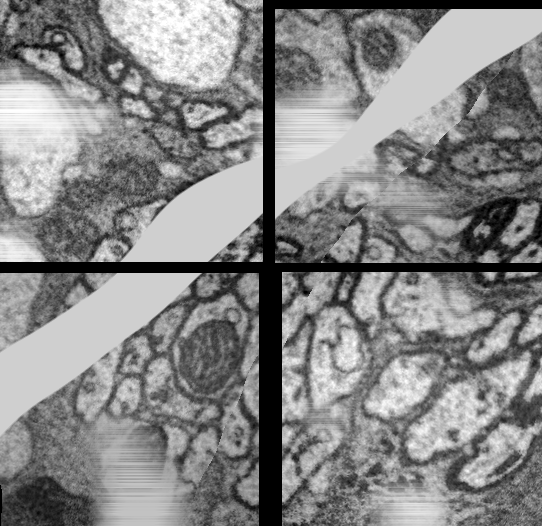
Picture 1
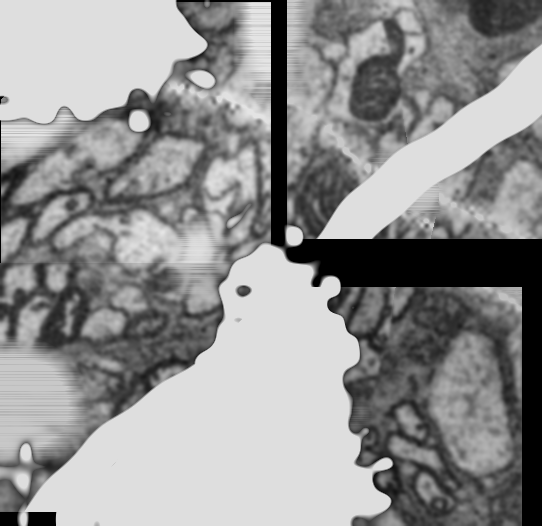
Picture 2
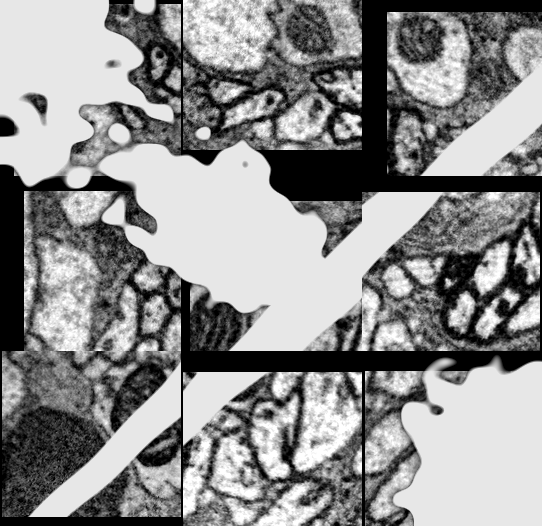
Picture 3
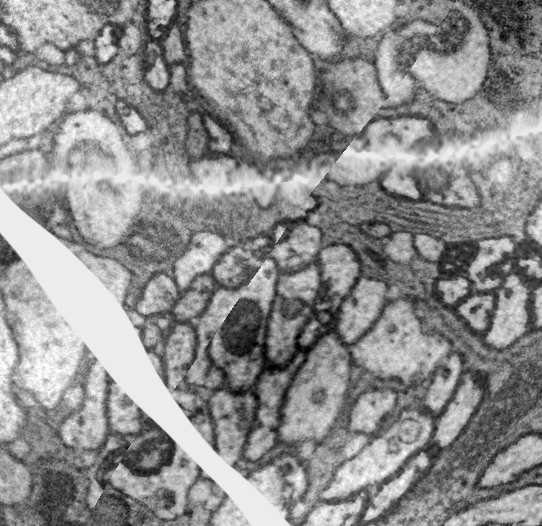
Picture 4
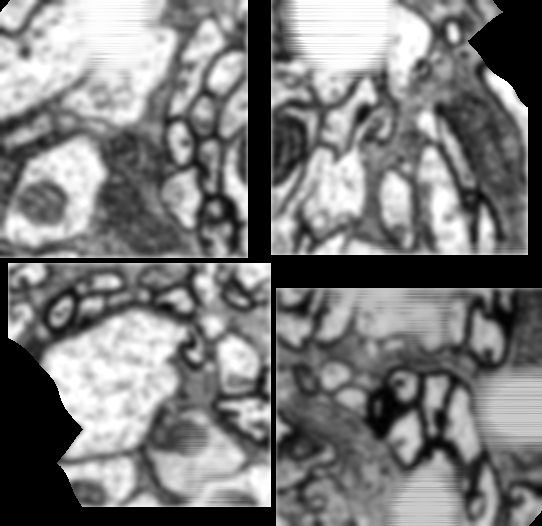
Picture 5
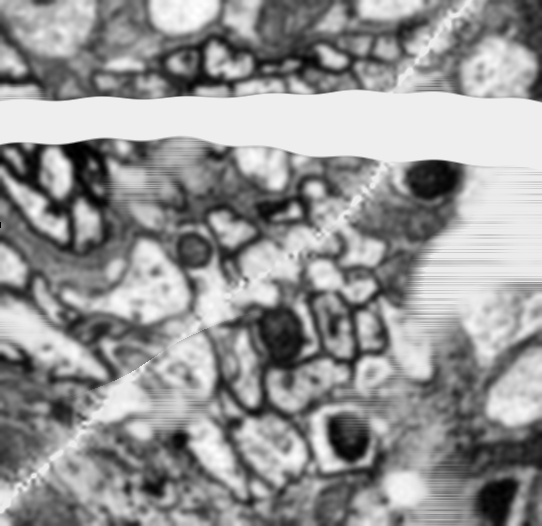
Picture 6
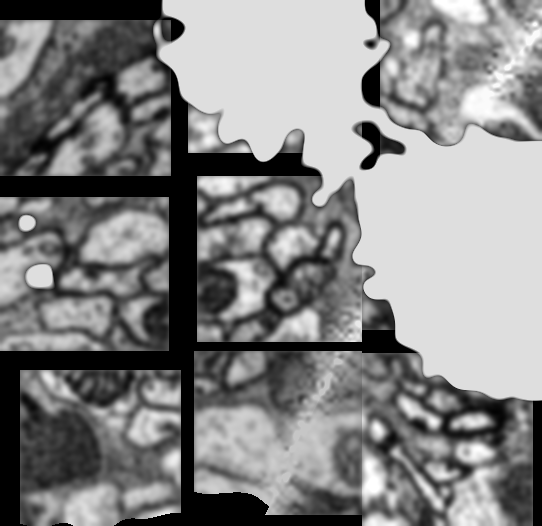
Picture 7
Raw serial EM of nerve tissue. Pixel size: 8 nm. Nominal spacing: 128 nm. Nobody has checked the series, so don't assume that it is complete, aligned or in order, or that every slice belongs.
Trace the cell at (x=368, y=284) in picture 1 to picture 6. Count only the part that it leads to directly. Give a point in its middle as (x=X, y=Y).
(x=194, y=248)

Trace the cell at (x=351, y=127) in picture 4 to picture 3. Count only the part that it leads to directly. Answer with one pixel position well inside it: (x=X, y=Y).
(x=317, y=21)

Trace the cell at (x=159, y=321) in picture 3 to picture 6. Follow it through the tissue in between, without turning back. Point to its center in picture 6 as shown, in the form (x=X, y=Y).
(x=369, y=338)

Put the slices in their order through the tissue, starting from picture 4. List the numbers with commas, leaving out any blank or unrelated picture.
4, 7, 5, 3, 1, 2, 6

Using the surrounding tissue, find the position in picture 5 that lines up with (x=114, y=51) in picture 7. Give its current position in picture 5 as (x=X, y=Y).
(x=527, y=297)

